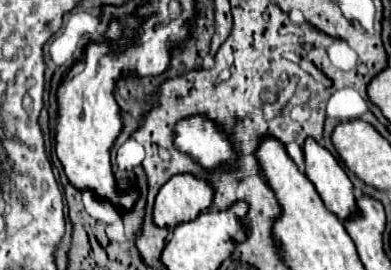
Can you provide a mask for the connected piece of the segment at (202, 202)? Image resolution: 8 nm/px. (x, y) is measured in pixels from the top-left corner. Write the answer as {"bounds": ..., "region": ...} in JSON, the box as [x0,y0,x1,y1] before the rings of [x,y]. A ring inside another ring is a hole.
{"bounds":[153,174,215,230],"region":[[[175,174],[157,194],[153,210],[155,224],[173,230],[181,222],[197,218],[201,210],[207,210],[213,196],[215,190],[205,178],[197,178],[193,174]]]}

